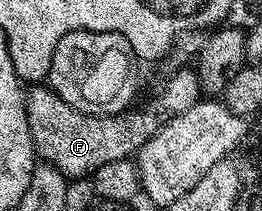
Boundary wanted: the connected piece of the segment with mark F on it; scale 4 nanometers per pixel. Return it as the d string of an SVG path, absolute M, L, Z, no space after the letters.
M179 67L175 74L163 85L160 93L151 97L144 109L128 108L114 115L82 113L77 107L65 103L46 84L35 83L26 90L27 122L31 132L31 142L35 144L36 154L46 164L61 171L68 179L86 179L97 172L105 163L128 160L165 123L177 119L189 107L201 100L199 74L194 68Z

